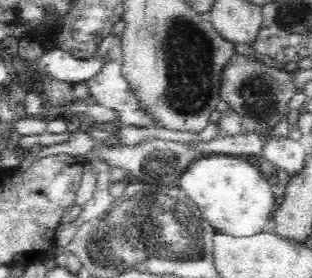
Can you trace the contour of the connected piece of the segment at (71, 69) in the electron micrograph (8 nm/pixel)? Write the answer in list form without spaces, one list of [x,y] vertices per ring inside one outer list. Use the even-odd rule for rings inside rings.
[[[56,48],[43,53],[39,58],[37,68],[61,82],[75,84],[78,82],[88,83],[93,80],[95,76],[101,74],[105,63],[106,58],[98,52],[89,60],[77,61],[69,54]]]

